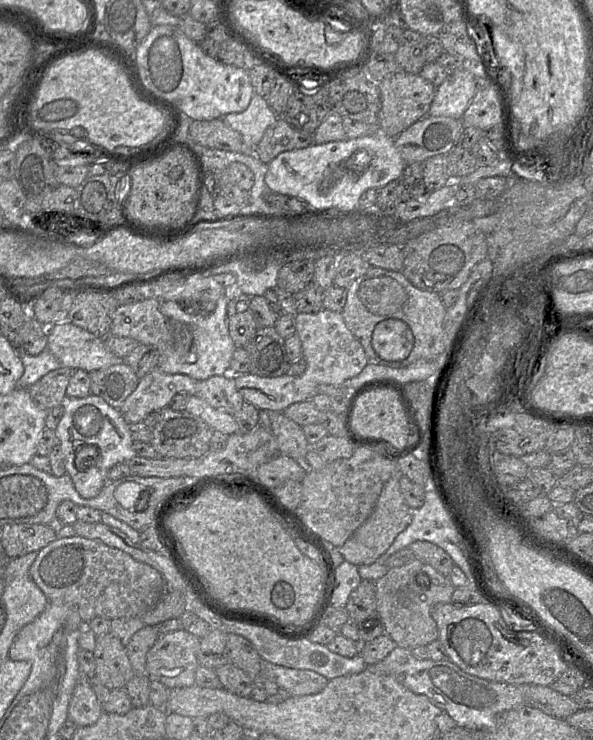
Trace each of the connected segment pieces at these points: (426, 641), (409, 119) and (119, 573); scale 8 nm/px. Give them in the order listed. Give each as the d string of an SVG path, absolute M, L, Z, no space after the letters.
M419 559L389 569L383 577L375 582L376 614L384 626L384 633L395 642L397 647L407 650L426 647L438 640L438 628L430 615L430 610L438 603L451 603L455 589L449 576L442 575L434 567Z
M397 70L385 76L379 82L381 110L379 112L377 129L390 138L396 138L410 125L428 115L436 88L419 74Z
M80 536L58 538L39 550L29 574L49 603L73 604L83 622L87 623L95 617L110 620L139 618L151 610L167 591L165 579L152 566L100 540Z

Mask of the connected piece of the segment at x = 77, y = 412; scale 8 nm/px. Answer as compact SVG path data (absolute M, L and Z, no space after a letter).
M90 394L85 398L67 398L64 414L55 432L65 456L66 474L71 477L75 489L83 498L96 497L107 483L110 468L137 455L133 449L134 440L128 424L119 409L113 408L99 396Z

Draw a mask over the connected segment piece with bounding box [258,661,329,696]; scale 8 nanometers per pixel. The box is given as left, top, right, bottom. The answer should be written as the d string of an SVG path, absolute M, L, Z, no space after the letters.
M262 661L258 675L275 682L291 696L304 696L322 691L329 680L307 669L294 669Z

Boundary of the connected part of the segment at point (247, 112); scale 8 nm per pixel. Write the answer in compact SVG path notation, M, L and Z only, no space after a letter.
M256 93L244 111L229 113L222 117L231 129L241 134L247 148L251 149L253 153L265 130L277 118L278 115L269 107L266 98Z

